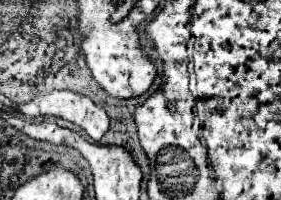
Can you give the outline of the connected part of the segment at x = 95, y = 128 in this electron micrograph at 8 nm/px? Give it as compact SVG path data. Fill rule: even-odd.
M51 91L47 95L37 95L31 103L19 105L17 111L25 117L61 117L79 125L93 141L101 141L109 129L109 115L89 97L73 91Z

